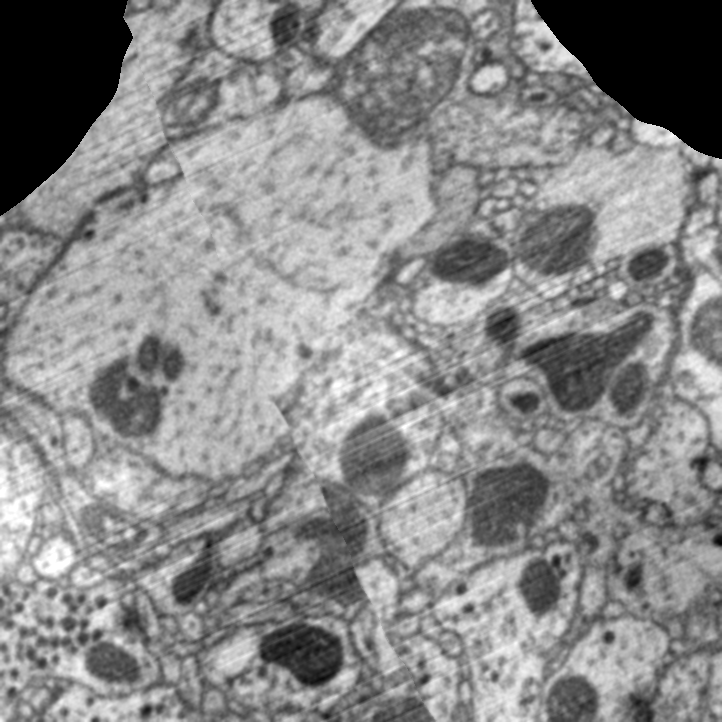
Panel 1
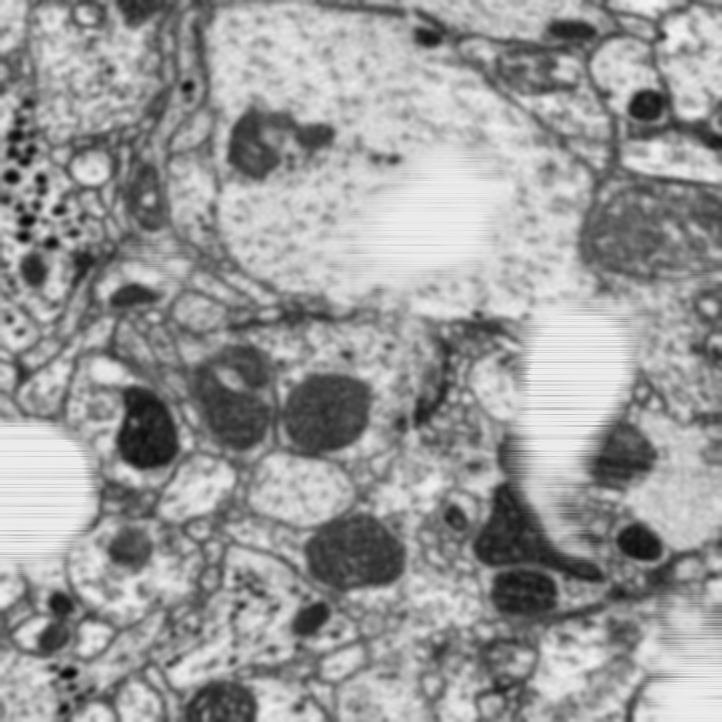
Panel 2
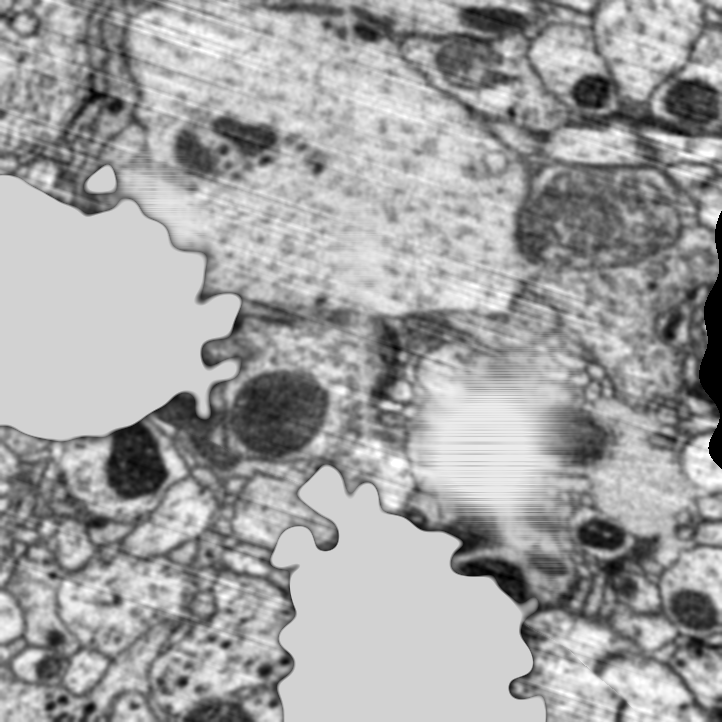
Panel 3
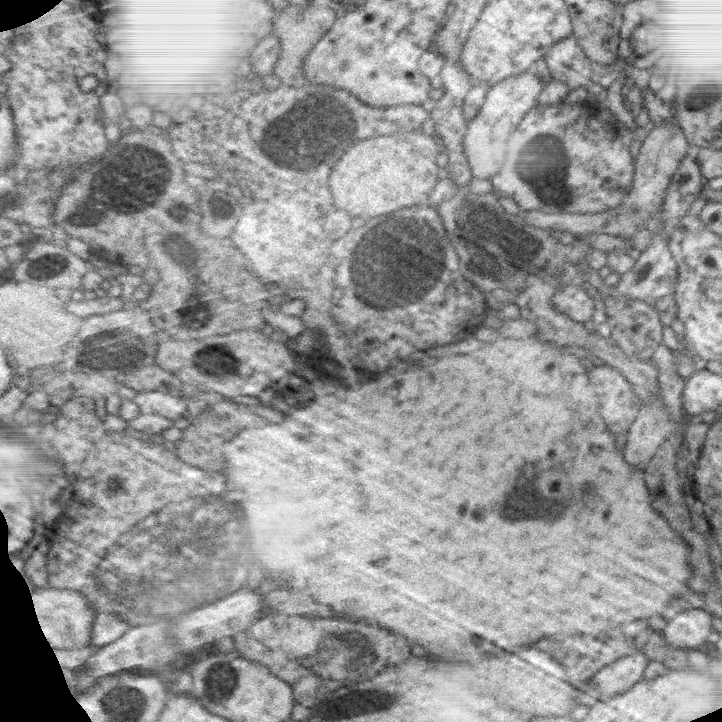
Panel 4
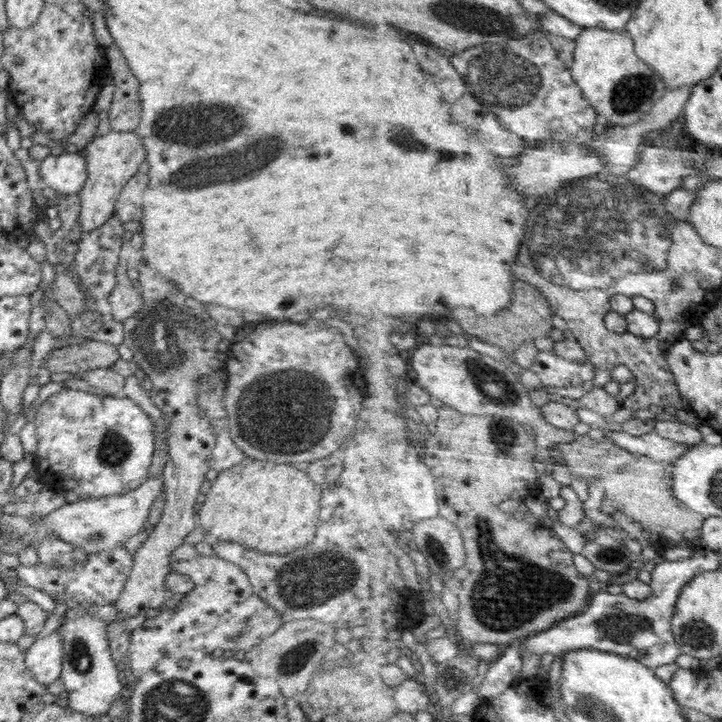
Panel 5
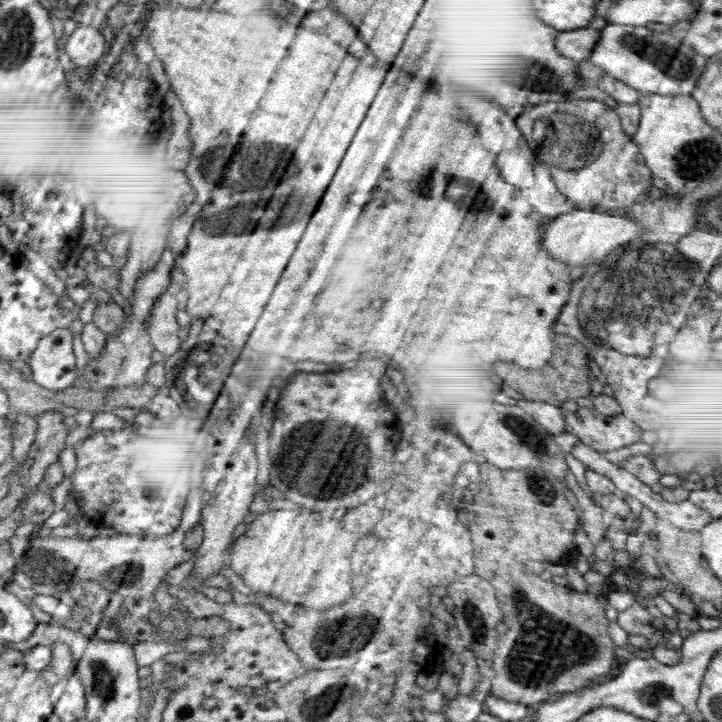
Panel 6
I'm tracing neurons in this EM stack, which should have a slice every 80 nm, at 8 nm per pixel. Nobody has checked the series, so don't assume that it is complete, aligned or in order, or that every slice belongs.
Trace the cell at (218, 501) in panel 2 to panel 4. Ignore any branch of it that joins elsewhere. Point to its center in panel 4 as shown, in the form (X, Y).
(505, 102)

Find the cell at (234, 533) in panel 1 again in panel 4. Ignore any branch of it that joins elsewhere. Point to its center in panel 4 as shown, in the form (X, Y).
(572, 299)

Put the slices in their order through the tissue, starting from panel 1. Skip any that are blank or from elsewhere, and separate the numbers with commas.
1, 2, 3, 4, 5, 6

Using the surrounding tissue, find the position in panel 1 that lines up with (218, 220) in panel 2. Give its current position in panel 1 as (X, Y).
(168, 480)

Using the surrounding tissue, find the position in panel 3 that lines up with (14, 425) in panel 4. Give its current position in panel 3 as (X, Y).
(692, 401)

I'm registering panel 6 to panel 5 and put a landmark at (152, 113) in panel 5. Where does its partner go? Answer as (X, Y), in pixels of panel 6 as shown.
(211, 153)

